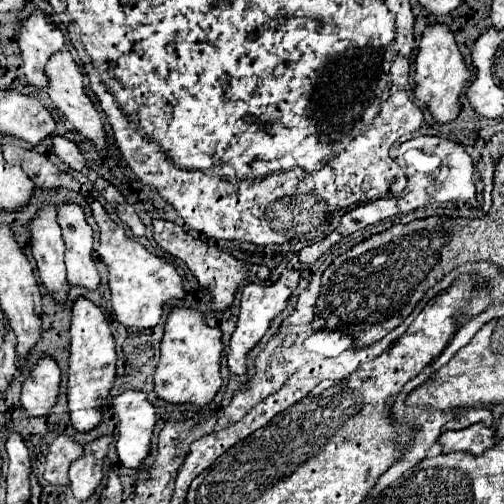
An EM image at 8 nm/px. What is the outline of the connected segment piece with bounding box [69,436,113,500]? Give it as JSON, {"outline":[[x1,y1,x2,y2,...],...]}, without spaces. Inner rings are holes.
{"outline":[[103,436,85,446,85,456,75,460,69,470,71,492,77,500,91,498,103,480,103,460,107,456,113,436]]}

